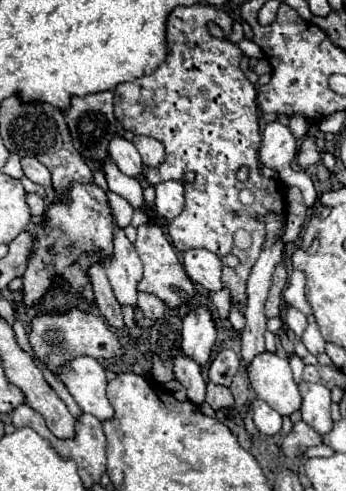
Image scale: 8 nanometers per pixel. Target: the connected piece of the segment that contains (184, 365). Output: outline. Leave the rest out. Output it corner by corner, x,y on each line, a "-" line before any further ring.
179,354
175,358
175,366
173,366
175,378
187,388
187,398
191,404
197,406
197,410
201,410
201,404
205,402
205,380
201,376
201,368
191,360
185,358
183,354

